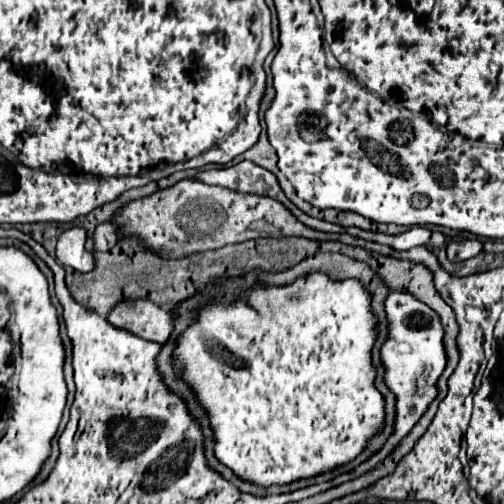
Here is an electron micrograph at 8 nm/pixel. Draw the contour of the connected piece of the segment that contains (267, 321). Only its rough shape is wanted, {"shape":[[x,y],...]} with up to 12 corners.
{"shape":[[313,273],[209,305],[175,363],[261,485],[383,427],[375,317]]}

